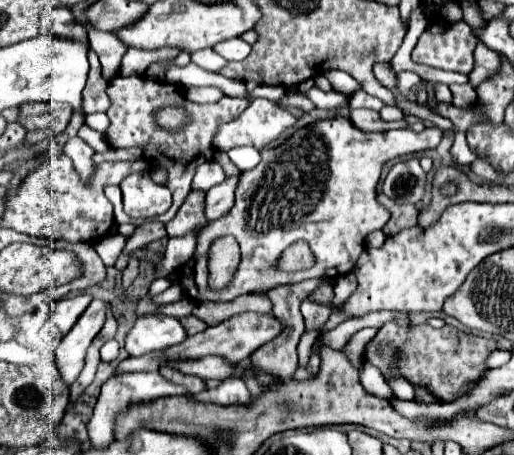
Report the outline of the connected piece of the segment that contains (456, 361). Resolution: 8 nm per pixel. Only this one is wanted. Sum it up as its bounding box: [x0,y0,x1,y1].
[364,325,496,401]

